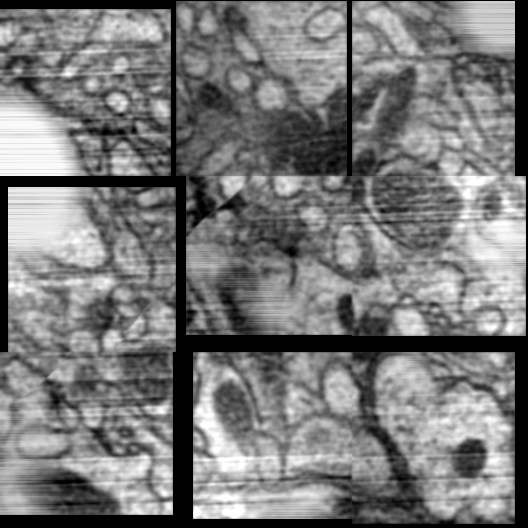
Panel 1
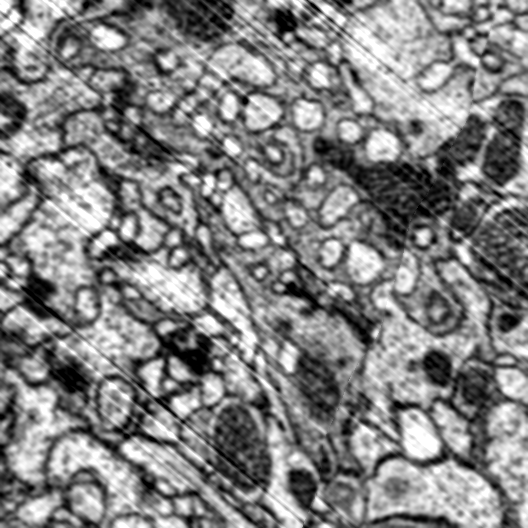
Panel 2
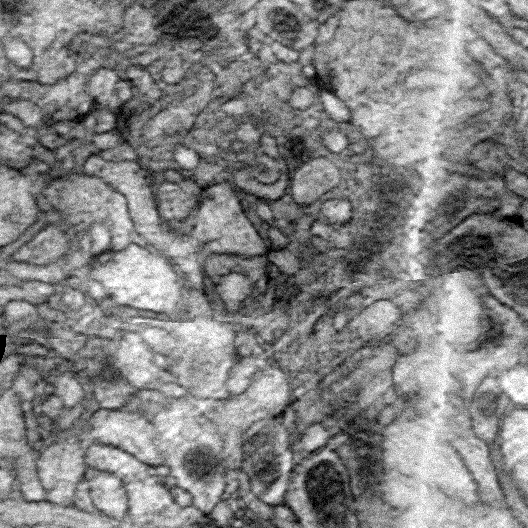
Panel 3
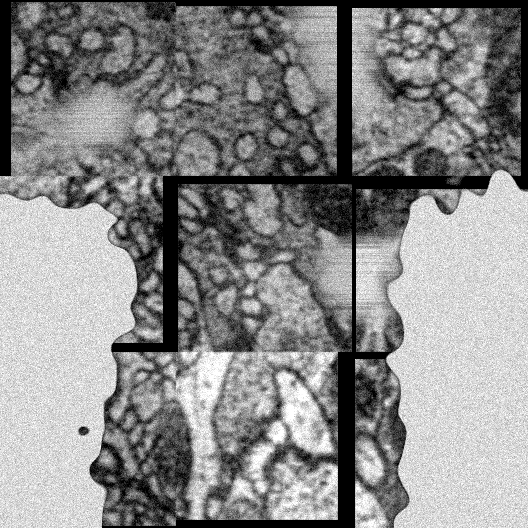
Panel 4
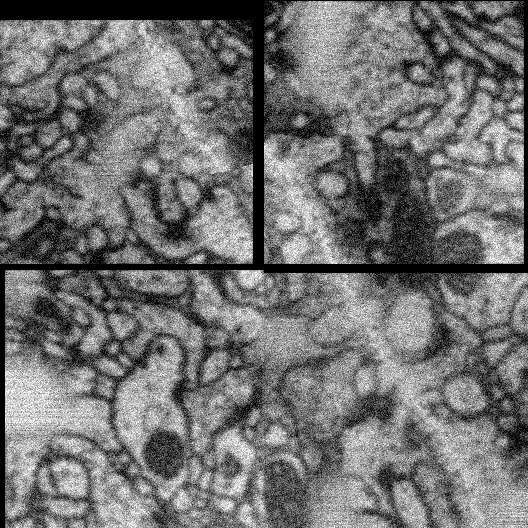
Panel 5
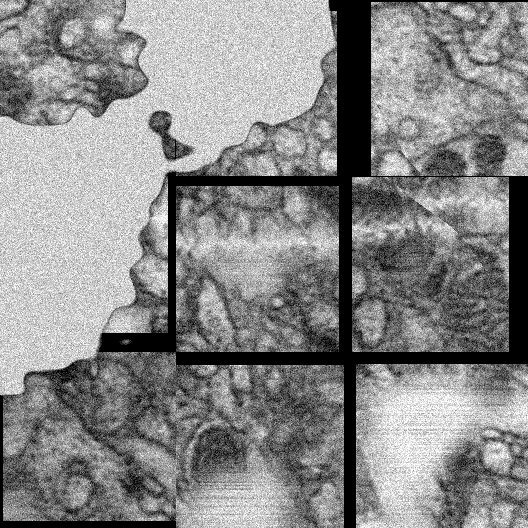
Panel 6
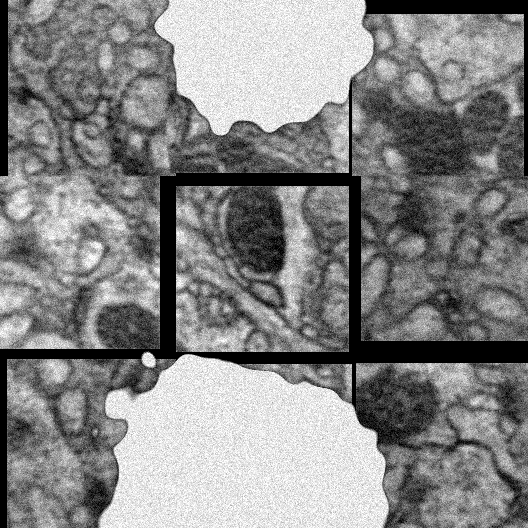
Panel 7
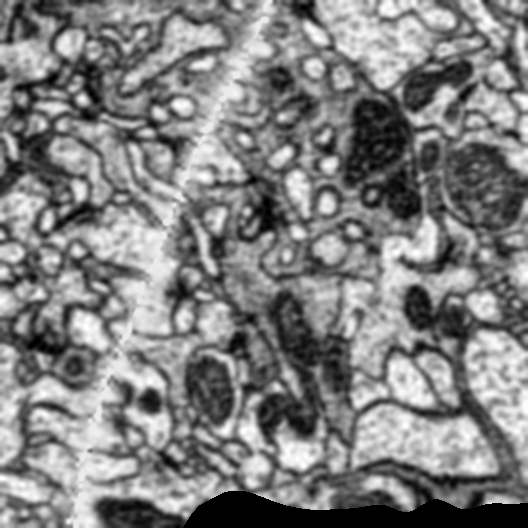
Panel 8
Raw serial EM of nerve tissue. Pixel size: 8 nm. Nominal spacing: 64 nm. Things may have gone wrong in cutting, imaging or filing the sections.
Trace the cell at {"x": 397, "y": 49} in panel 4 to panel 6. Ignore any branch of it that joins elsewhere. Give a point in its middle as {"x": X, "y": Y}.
{"x": 526, "y": 103}

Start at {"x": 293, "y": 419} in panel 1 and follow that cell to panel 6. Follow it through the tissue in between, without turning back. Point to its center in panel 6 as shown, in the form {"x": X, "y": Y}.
{"x": 336, "y": 496}

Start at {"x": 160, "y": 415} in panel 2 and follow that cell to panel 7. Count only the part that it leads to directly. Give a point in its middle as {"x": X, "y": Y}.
{"x": 181, "y": 210}

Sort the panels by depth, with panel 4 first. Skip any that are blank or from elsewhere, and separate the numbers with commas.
4, 7, 6, 2, 1, 8, 3, 5

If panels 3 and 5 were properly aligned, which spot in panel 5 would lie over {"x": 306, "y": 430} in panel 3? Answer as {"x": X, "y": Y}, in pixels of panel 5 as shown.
{"x": 265, "y": 428}

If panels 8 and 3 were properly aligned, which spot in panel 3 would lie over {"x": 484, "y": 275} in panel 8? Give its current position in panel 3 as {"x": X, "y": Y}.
{"x": 523, "y": 356}

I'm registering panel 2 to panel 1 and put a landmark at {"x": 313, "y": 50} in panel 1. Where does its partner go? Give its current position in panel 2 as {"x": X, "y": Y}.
{"x": 424, "y": 102}

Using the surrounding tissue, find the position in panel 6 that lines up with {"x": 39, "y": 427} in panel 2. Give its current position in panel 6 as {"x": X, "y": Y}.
{"x": 31, "y": 413}

